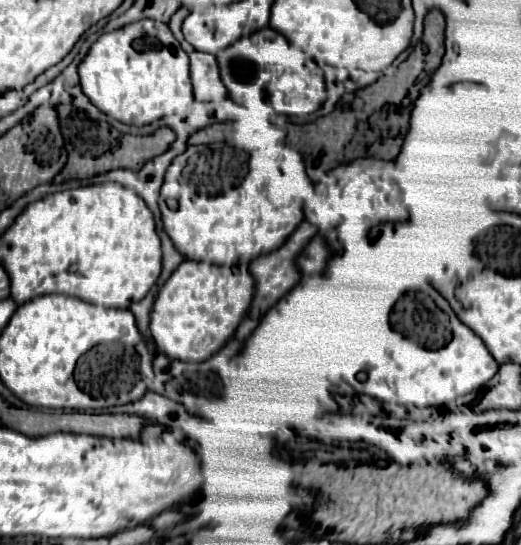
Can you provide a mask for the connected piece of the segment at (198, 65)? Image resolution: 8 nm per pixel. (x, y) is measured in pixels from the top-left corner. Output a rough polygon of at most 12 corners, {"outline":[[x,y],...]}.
{"outline":[[190,53],[194,99],[222,101],[216,57]]}

